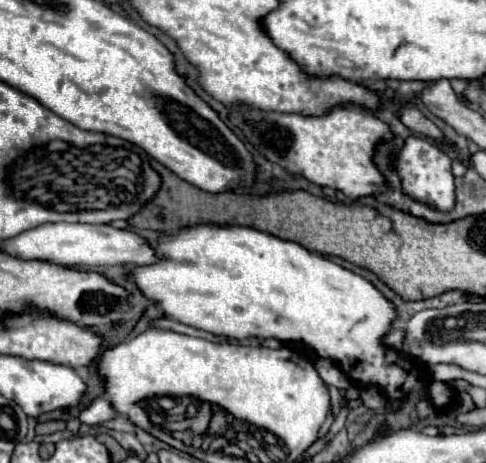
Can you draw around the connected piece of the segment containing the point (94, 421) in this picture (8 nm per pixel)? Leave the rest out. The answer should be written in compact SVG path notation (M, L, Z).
M98 396L88 408L84 408L80 412L80 422L88 424L88 426L98 426L98 424L104 424L104 422L112 420L116 414L118 412L114 410L112 402L106 396Z

